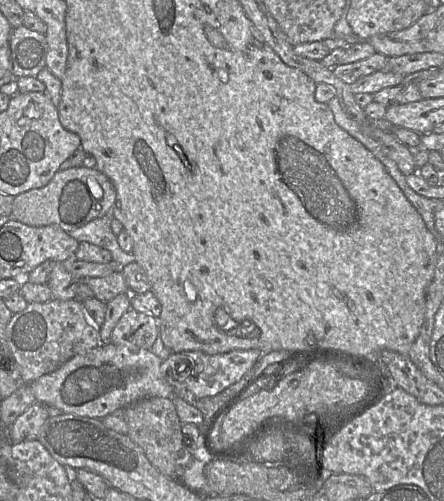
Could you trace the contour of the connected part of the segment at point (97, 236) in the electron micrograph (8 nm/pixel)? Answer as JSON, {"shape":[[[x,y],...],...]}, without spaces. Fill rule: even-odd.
{"shape":[[[105,215],[93,219],[84,226],[68,232],[78,242],[88,242],[108,250],[112,255],[112,261],[122,268],[135,261],[132,252],[124,252],[119,244],[117,236],[111,229],[111,215]]]}

